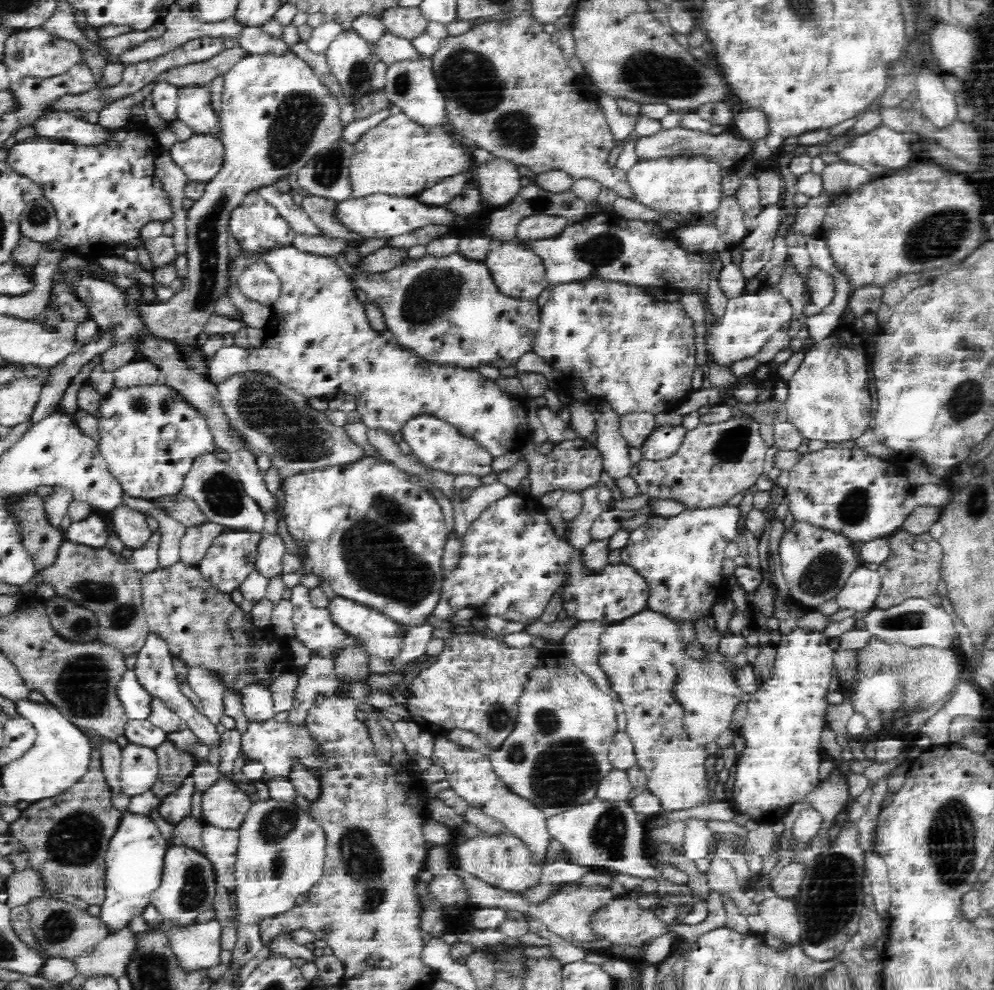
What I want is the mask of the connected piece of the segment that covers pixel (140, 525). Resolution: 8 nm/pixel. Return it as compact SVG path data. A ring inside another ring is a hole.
M118 505L112 512L105 515L105 520L111 528L110 534L124 544L125 548L140 548L153 533L145 521L145 513L130 506Z

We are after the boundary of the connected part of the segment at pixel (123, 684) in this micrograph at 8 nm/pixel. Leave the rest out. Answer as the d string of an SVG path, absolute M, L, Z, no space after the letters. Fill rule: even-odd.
M127 670L117 686L117 697L124 709L125 717L146 720L150 712L151 696L139 685L133 670Z

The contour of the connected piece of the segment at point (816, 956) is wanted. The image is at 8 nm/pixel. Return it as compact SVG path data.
M845 824L838 837L825 852L808 862L799 894L795 897L801 937L799 945L805 956L816 962L836 958L847 941L857 933L860 913L864 905L862 879L864 878L864 852L859 846L859 827Z

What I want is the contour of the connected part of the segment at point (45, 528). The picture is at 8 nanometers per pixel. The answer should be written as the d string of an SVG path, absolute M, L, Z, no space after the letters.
M54 487L44 488L40 494L29 495L10 508L22 521L22 543L33 560L36 576L42 570L54 566L58 550L64 540L67 540L65 531L52 525L46 515L46 500L56 495L56 492Z

